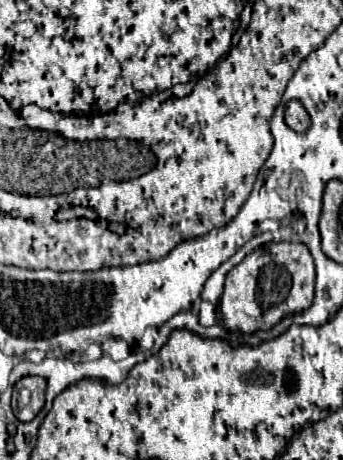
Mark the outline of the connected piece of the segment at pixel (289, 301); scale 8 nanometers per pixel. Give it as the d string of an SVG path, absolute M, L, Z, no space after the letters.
M272 242L254 250L226 276L224 294L220 298L222 324L226 330L240 334L270 330L282 318L310 308L314 302L314 282L314 260L304 244Z

